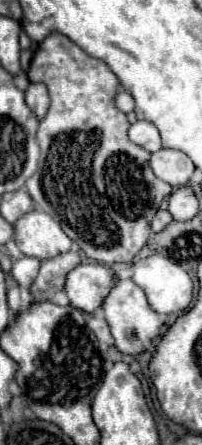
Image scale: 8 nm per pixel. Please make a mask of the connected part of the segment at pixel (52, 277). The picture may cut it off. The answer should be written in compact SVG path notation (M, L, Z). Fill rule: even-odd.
M68 250L50 260L42 260L40 274L30 288L30 292L34 294L34 300L48 300L56 290L62 290L66 272L70 272L70 268L78 264L80 264L80 256L76 250Z

